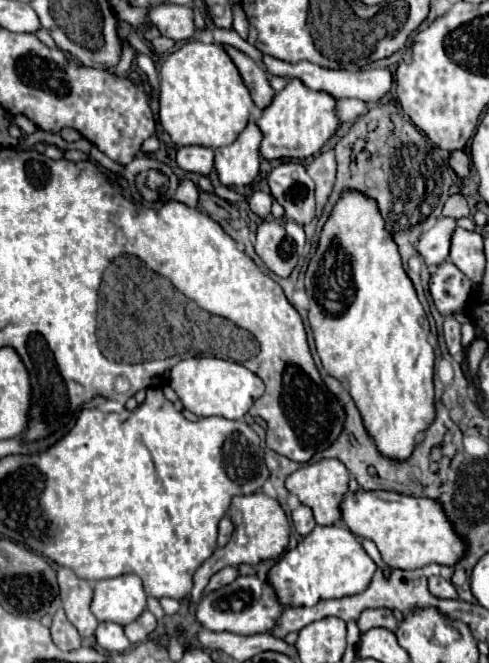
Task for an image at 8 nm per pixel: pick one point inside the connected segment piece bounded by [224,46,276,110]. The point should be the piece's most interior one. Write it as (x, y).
(254, 76)

